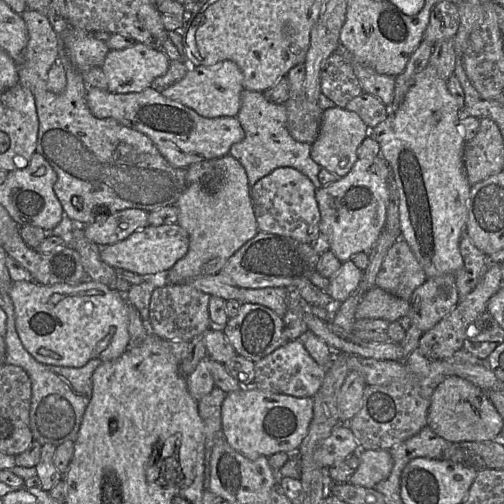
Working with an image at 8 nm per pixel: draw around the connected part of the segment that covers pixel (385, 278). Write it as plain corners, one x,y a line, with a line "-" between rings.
404,239
387,252
377,274
376,286
410,301
413,292
427,279
424,270

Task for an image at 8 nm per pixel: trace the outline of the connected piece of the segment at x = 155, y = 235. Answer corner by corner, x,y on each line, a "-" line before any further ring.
179,224
147,226
125,240
101,247
101,259
115,269
124,269
144,276
161,276
182,259
189,250
188,232

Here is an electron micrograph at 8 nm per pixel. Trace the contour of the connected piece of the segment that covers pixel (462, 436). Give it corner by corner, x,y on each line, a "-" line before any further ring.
449,376
434,390
427,414
427,426
452,443
484,442
500,439
503,420
486,391
464,378

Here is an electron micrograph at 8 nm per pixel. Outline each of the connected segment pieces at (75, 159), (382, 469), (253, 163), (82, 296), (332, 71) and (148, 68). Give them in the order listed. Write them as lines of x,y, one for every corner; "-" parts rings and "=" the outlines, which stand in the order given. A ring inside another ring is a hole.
26,9
20,15
22,16
28,30
28,43
21,55
21,63
18,63
19,83
25,88
29,89
35,97
39,120
36,152
41,154
46,159
46,161
53,167
53,169
58,175
58,179
54,185
54,191
63,207
65,215
71,220
74,220
79,223
79,225
85,226
94,223
98,220
103,220
103,217
105,215
108,216
124,209
142,209
149,213
165,206
175,205
188,185
186,180
186,169
173,167
160,153
153,141
144,133
137,131
133,128
127,127
114,118
99,119
94,116
94,114
90,111
86,101
86,92
88,86
84,82
82,74
78,71
75,64
73,64
72,62
66,61
66,87
64,91
59,94
51,92
47,88
47,78
48,72
51,67
56,62
58,62
58,34
55,32
54,27
51,26
47,16
45,15
45,12
38,12
-
74,197
80,197
82,199
81,209
78,209
76,206
74,206
72,201
=
388,450
358,451
359,465
351,475
349,483
366,488
373,488
386,479
393,467
393,459
=
244,89
241,93
241,107
236,118
244,129
245,137
230,148
229,155
237,159
245,168
250,189
262,177
280,167
295,168
307,176
316,189
322,187
318,179
321,167
310,156
311,144
296,141
290,135
284,104
269,102
263,92
=
86,278
78,284
44,285
35,281
13,282
11,298
15,307
16,330
25,349
40,363
80,368
90,360
112,361
129,348
128,302
117,290
=
339,53
331,54
322,65
320,91
341,108
363,92
352,66
=
136,42
122,50
110,50
102,65
103,73
108,80
108,91
112,93
141,92
150,87
153,80
166,73
169,68
168,57
154,47

